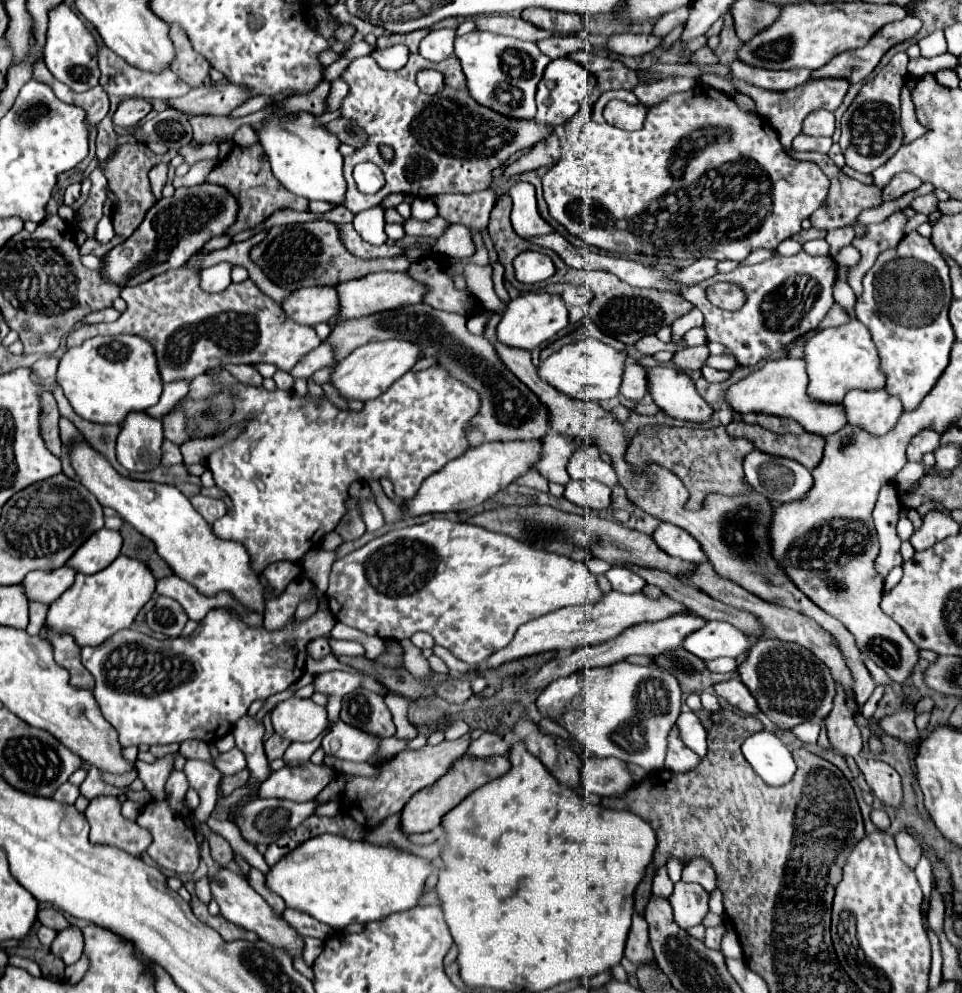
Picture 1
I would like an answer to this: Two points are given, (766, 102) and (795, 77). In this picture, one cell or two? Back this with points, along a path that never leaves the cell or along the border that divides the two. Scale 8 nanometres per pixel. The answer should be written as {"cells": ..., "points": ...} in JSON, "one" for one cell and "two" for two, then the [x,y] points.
{"cells":"two","points":[[732,74],[737,79],[753,87],[779,93],[796,89],[799,85],[804,85],[809,80]]}

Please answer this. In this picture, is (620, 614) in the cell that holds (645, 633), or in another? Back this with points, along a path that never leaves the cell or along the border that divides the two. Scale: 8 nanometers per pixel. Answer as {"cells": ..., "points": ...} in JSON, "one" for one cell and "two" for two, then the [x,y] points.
{"cells":"two","points":[[578,649],[610,641],[633,625],[665,620],[667,617],[676,616],[677,613],[689,611]]}

